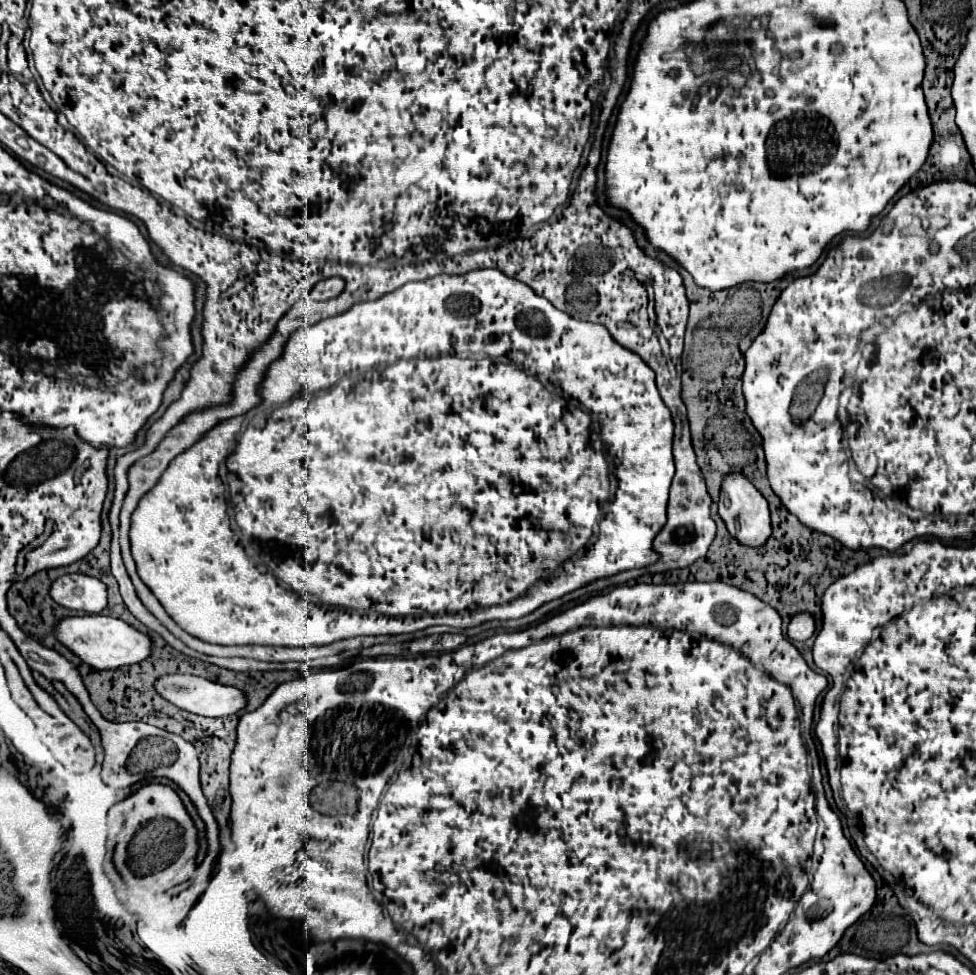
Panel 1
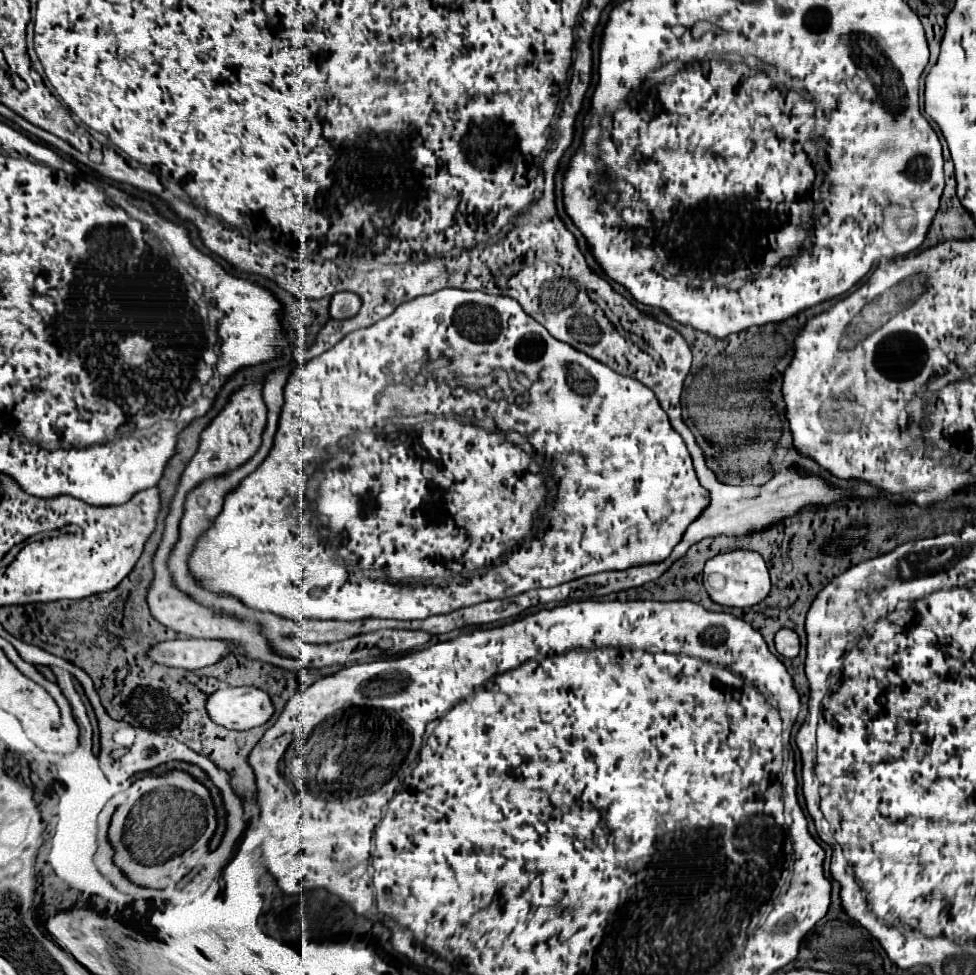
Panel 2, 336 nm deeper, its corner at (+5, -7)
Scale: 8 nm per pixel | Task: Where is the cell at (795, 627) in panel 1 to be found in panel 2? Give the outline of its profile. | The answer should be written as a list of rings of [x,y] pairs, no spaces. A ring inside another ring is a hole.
[[[782,628],[776,632],[774,644],[776,644],[776,652],[782,654],[784,658],[796,658],[800,652],[798,634],[794,630],[788,630],[788,628]]]

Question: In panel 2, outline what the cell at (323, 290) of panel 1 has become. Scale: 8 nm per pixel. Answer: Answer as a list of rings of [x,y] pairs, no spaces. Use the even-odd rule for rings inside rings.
[[[338,292],[332,296],[332,304],[330,304],[330,316],[334,320],[348,320],[352,316],[358,314],[362,306],[362,300],[358,294],[354,292]]]

